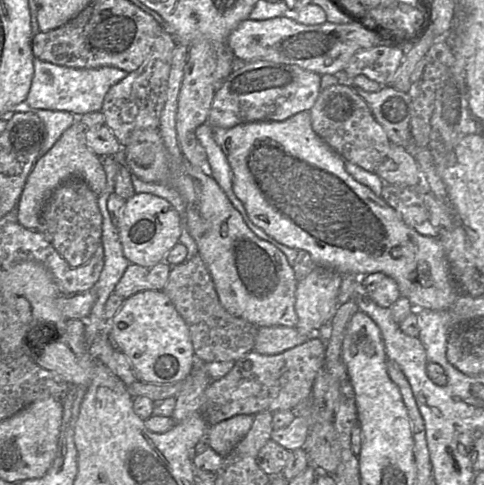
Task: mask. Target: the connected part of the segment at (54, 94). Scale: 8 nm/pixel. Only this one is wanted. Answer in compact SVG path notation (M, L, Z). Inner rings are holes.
M33 59L33 77L23 105L32 110L47 109L68 111L77 117L93 111L101 111L104 97L110 87L125 78L128 72L114 67L79 69L55 65Z

